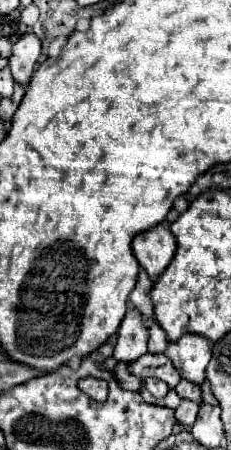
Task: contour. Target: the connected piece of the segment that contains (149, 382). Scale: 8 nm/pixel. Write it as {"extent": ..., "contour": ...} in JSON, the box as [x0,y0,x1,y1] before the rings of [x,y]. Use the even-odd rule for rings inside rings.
{"extent":[146,379,168,399],"contour":[[[146,379],[146,389],[156,397],[156,399],[164,399],[168,393],[168,385],[164,385],[164,381],[154,381],[154,379]]]}

